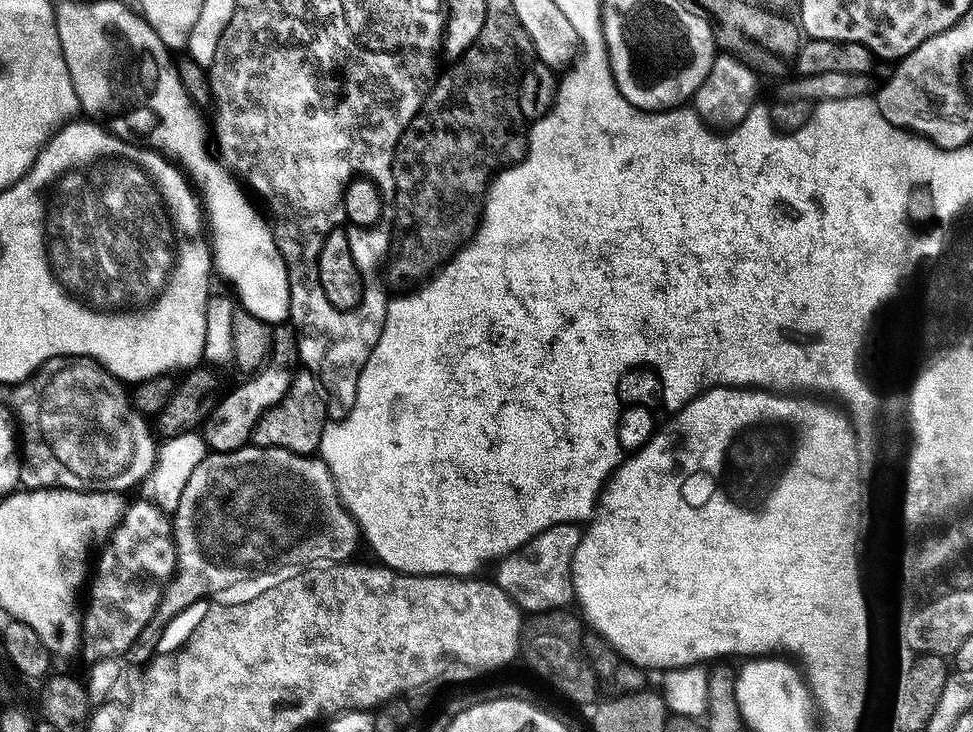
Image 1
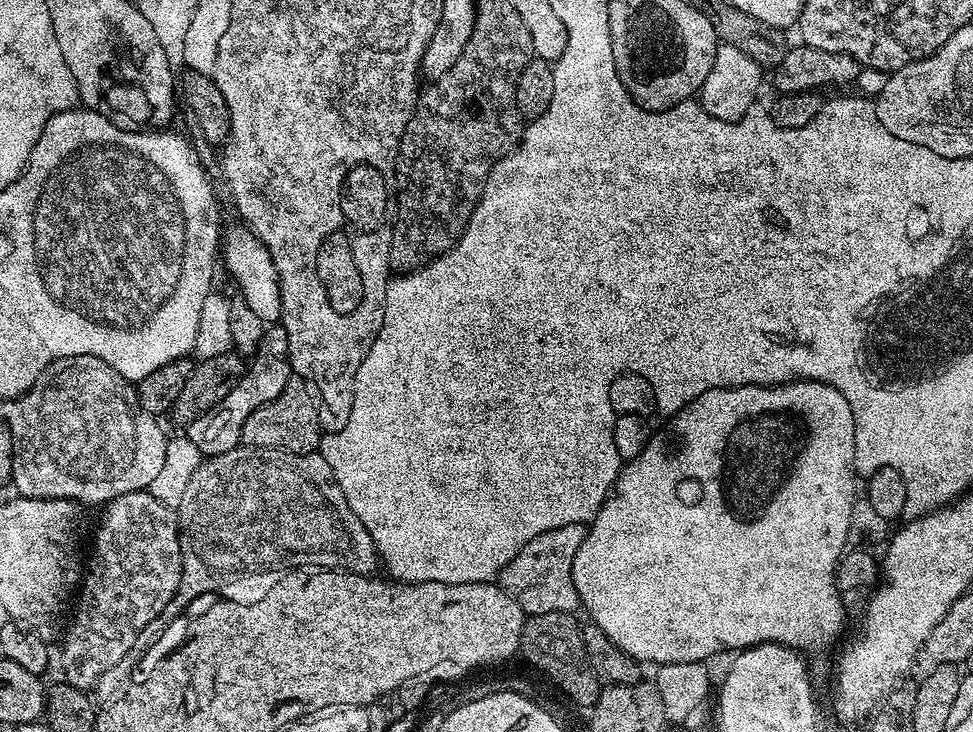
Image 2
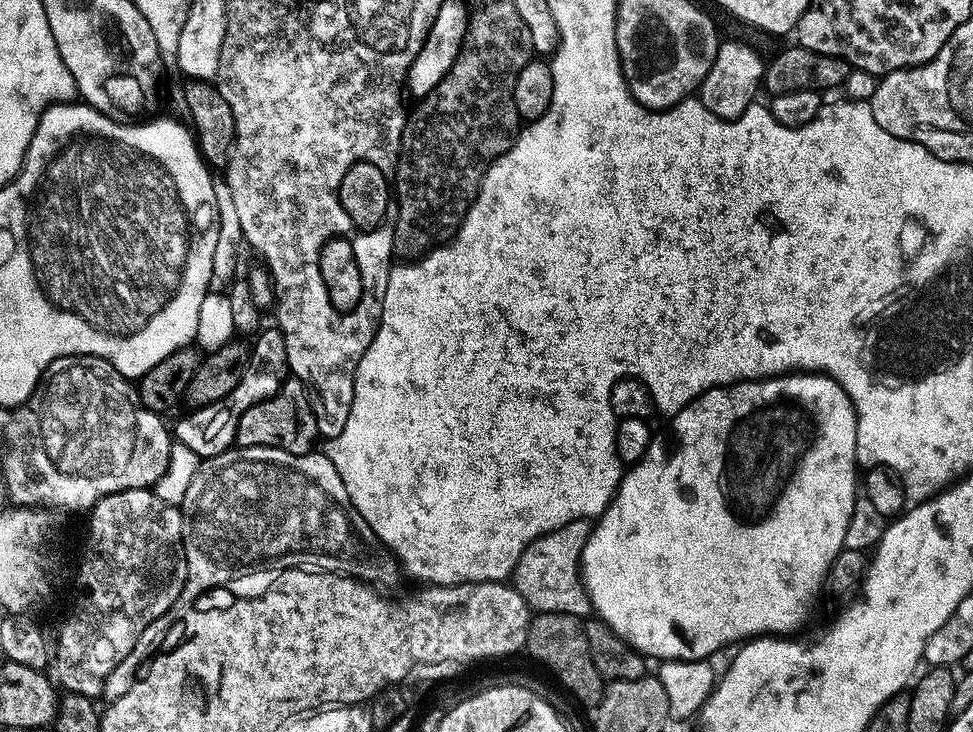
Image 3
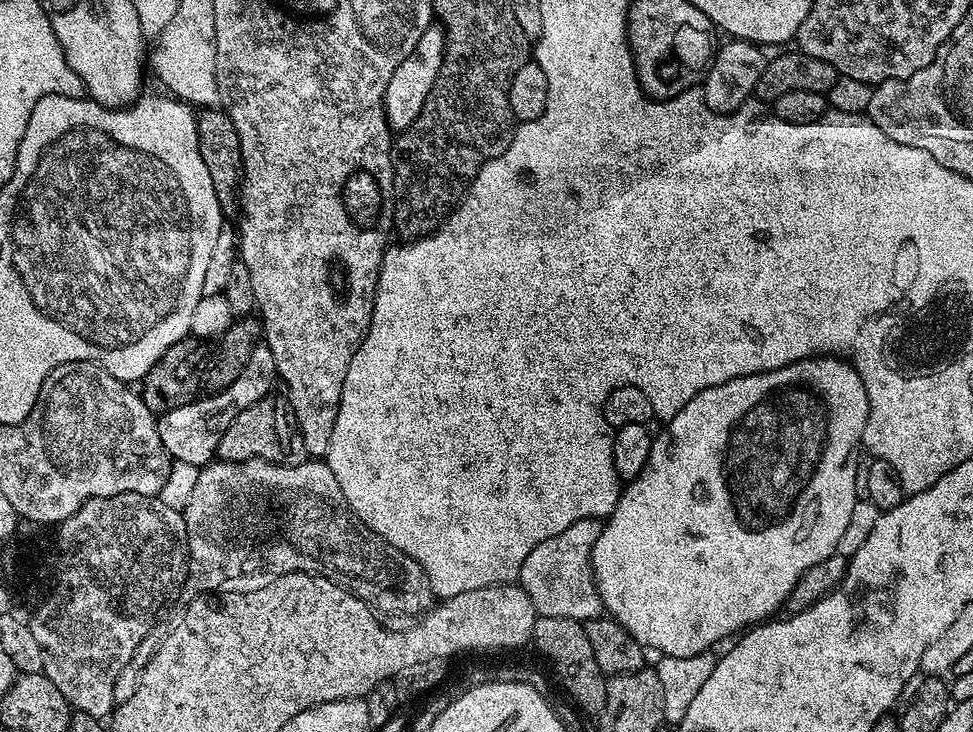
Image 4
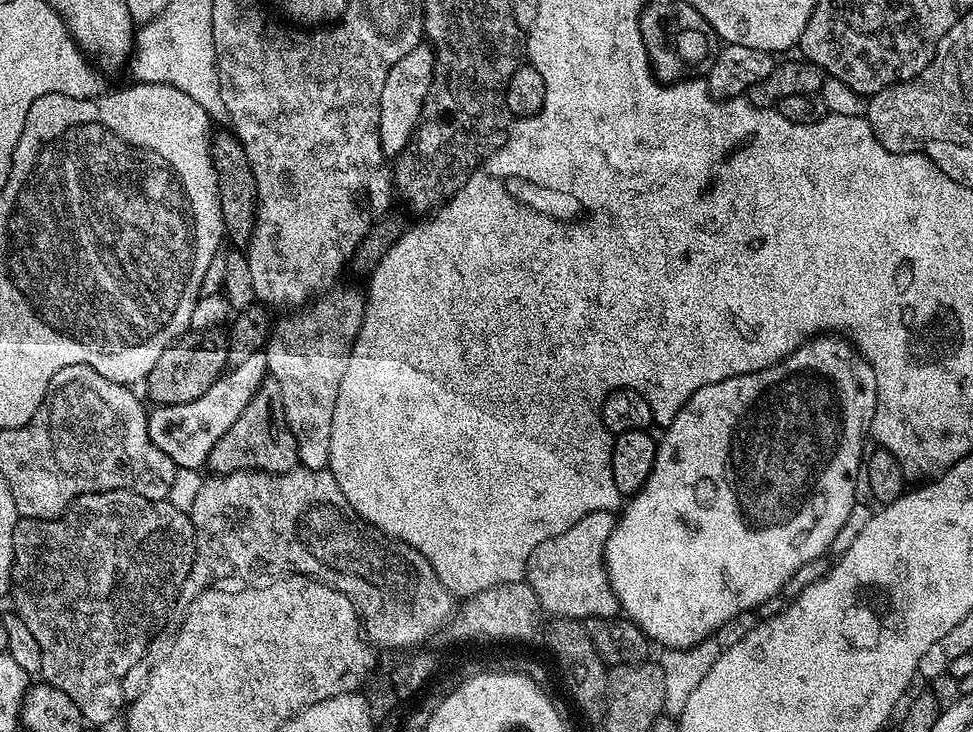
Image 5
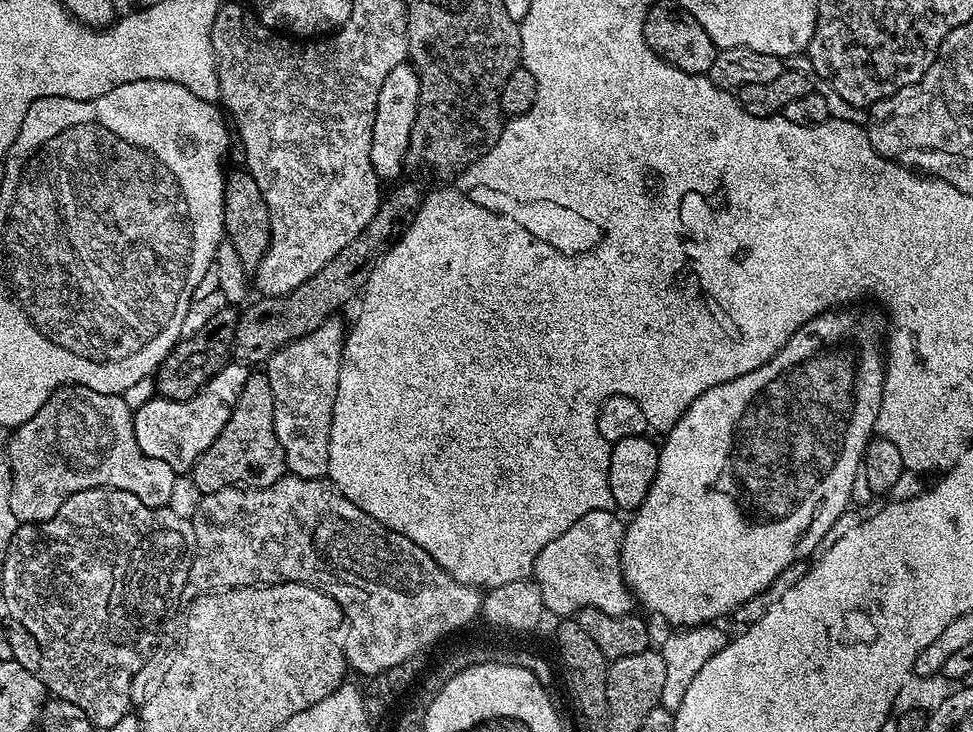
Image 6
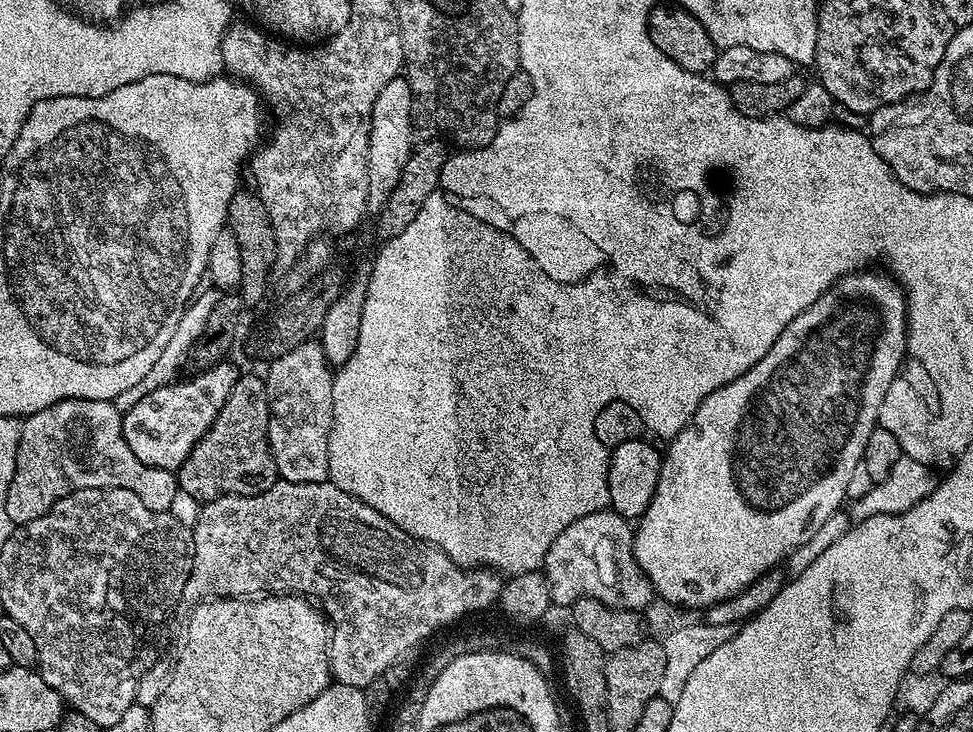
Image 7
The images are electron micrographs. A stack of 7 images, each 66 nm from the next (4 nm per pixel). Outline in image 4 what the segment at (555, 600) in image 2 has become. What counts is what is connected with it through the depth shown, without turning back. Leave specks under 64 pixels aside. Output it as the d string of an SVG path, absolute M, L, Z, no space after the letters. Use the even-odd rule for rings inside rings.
M579 520L574 526L566 526L562 534L554 534L554 538L546 538L546 542L538 542L538 546L530 550L526 562L522 562L518 584L536 607L537 616L583 622L594 620L605 611L592 573L592 551L601 527L599 520Z

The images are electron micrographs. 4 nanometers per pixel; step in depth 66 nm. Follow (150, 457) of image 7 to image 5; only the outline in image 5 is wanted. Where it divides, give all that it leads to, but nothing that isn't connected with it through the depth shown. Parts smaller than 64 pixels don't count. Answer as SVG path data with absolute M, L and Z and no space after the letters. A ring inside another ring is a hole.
M261 350L250 354L246 362L231 365L224 375L219 376L202 394L202 398L194 398L194 402L186 402L178 406L156 406L148 412L148 440L176 463L177 468L203 469L208 463L210 450L214 450L214 442L234 426L238 414L246 410L247 403L269 379L268 353Z

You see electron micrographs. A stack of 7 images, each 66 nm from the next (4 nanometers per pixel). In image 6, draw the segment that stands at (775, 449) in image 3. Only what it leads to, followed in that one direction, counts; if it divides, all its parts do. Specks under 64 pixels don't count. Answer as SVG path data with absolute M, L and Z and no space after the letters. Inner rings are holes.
M833 310L831 312L823 312L821 316L816 316L813 320L807 320L802 327L794 330L794 334L790 334L790 338L786 342L786 346L782 350L778 350L778 354L774 354L774 358L770 358L770 362L766 362L762 366L758 366L758 370L750 370L750 374L742 374L742 378L734 378L730 382L722 382L722 386L710 386L710 390L706 390L698 398L694 398L694 402L690 402L690 406L686 410L686 414L682 414L682 418L678 418L678 422L666 433L662 443L659 445L660 457L658 458L658 470L654 474L654 482L650 486L650 494L646 494L646 502L641 508L635 509L636 516L631 521L627 521L624 529L624 541L620 547L620 568L624 571L624 582L627 584L633 597L644 608L649 608L656 616L661 616L666 623L672 624L673 629L683 630L685 628L699 628L701 624L711 624L719 621L719 616L735 613L736 609L743 606L743 603L750 598L766 589L774 582L778 574L785 570L791 563L803 561L805 558L811 557L813 553L820 548L826 532L830 530L834 522L839 516L850 508L848 499L852 496L856 484L858 488L858 477L862 472L862 461L864 459L864 451L868 445L868 441L873 439L876 432L876 419L878 418L878 410L882 402L882 386L884 385L884 362L885 357L882 355L882 333L886 328L886 320L879 311L876 312L844 312L848 310Z

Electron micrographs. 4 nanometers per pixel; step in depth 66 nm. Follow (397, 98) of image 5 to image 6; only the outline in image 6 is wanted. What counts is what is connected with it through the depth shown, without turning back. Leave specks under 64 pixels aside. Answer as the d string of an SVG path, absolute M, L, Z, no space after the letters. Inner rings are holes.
M408 62L395 66L379 91L378 106L374 110L374 134L370 138L370 164L374 166L374 174L382 182L396 182L401 179L400 171L408 160L410 130L414 130L419 97L420 75L416 69Z

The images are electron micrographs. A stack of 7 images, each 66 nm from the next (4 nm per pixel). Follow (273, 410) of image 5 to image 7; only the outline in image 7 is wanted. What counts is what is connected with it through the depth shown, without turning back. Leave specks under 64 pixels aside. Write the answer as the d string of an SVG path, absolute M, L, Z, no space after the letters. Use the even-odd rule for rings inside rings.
M245 371L234 382L226 406L218 410L218 418L210 430L190 450L186 462L178 469L179 491L201 502L223 496L253 496L277 482L276 463L268 441L268 386L263 375Z

